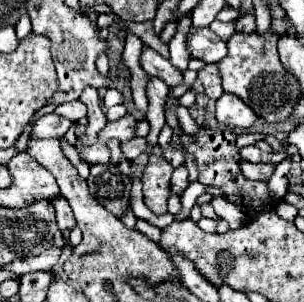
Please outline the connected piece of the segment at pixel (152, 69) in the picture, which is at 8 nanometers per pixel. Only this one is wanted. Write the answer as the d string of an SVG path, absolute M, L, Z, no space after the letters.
M145 46L139 58L141 68L149 74L149 76L157 76L161 78L167 86L179 86L183 82L183 74L169 62L165 60L159 52L155 52L153 48Z

